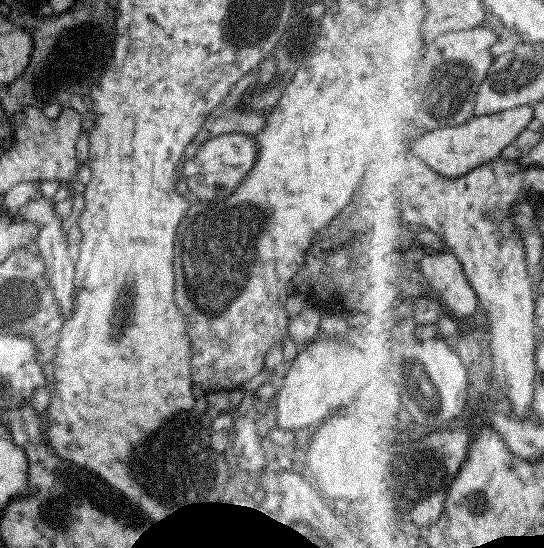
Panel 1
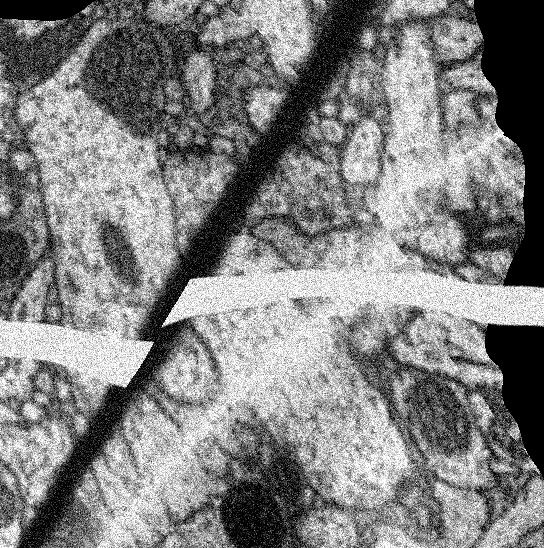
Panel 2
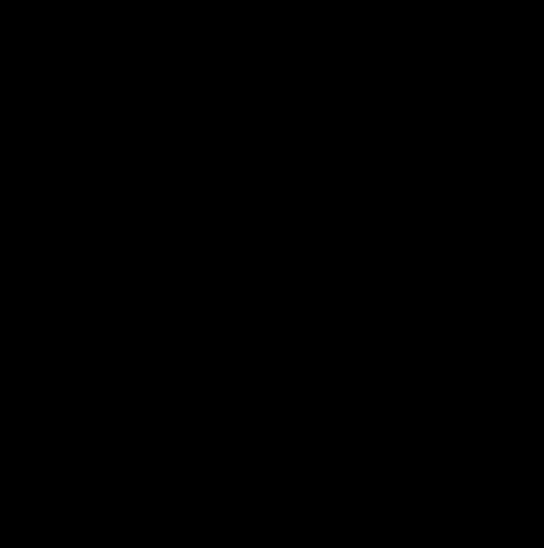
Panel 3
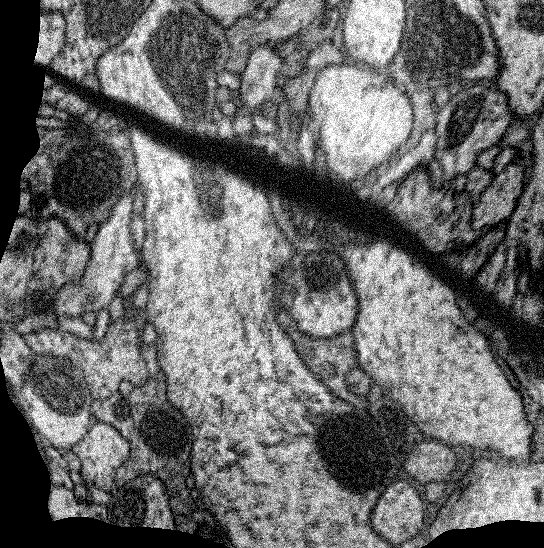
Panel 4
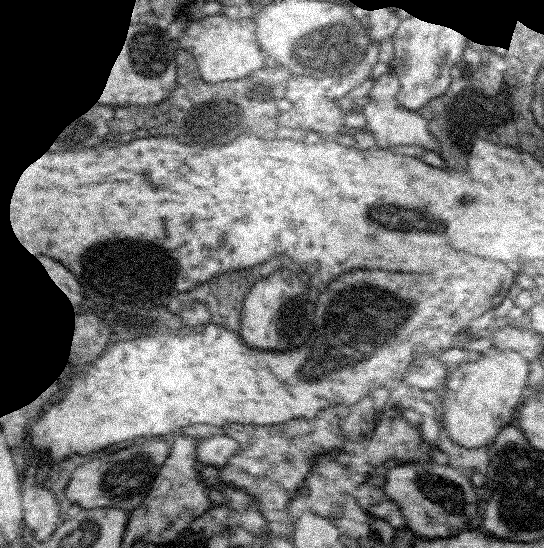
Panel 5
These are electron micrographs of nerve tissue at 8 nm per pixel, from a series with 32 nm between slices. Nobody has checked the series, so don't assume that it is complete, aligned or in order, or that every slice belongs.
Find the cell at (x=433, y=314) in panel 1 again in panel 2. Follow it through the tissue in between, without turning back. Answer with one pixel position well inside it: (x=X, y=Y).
(x=335, y=132)

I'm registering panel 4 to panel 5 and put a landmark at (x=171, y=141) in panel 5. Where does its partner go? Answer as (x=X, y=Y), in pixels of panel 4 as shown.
(x=190, y=456)

